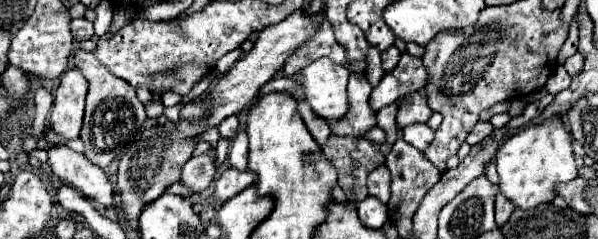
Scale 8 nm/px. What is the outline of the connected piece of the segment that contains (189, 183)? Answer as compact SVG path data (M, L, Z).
M211 154L189 158L181 170L179 182L197 194L197 192L203 192L213 182L215 172L217 172L217 166L211 160Z

